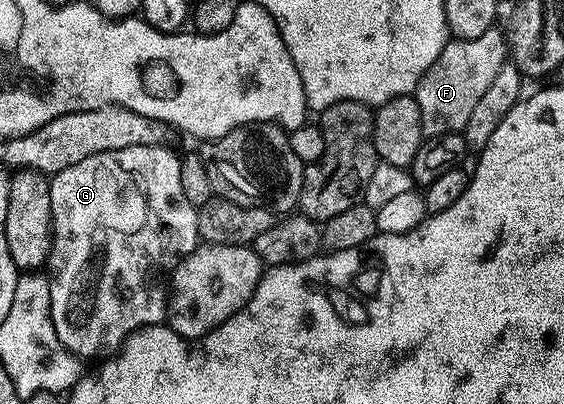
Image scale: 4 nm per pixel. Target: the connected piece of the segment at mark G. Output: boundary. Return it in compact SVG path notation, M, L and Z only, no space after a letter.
M131 145L127 149L115 149L114 151L104 151L103 153L95 153L91 157L87 157L83 161L79 161L75 165L71 165L67 169L56 172L49 179L49 192L51 193L51 213L53 214L53 253L52 258L57 259L57 272L51 275L51 282L49 285L49 292L51 293L51 321L55 325L55 333L59 337L61 344L70 351L72 355L76 355L82 361L88 359L97 359L96 361L104 361L114 353L120 351L124 345L125 340L129 336L141 330L143 327L155 327L164 324L167 319L167 304L169 301L169 289L171 286L171 276L173 271L179 266L183 259L186 259L193 250L199 246L199 236L197 234L197 208L191 205L191 201L187 201L187 196L183 194L183 177L181 176L181 159L178 156L173 156L168 151L168 146L165 145Z

